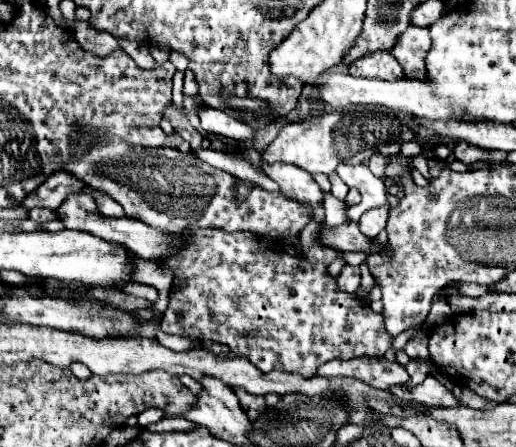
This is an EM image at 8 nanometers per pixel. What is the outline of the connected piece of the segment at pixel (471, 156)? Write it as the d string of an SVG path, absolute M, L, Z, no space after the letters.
M456 141L454 157L458 161L462 161L464 165L470 165L470 163L476 163L476 161L484 161L486 157L490 157L490 153L476 149L476 145L468 145L466 141Z

